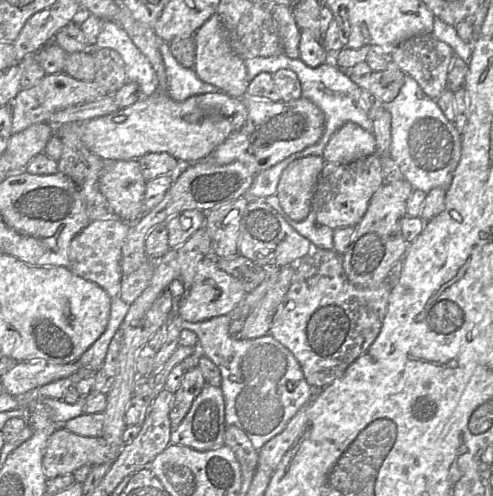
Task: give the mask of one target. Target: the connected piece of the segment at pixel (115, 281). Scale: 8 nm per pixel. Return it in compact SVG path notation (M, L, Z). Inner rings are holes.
M116 216L91 221L84 229L81 230L80 233L78 233L72 239L70 243L69 269L77 276L100 286L111 298L120 297L121 280L123 277L120 265L122 258L122 246L129 232L130 225L130 223L121 220Z

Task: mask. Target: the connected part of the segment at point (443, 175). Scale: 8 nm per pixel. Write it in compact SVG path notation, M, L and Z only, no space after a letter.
M406 75L397 97L386 105L386 109L389 110L392 121L390 157L397 163L405 179L414 189L425 193L436 187L447 190L461 158L462 138L454 124L444 115L437 101L426 95L414 78Z

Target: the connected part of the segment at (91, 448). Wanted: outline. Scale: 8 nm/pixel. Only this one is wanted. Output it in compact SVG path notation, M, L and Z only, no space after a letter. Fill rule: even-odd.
M65 427L57 428L50 436L42 460L42 468L46 478L54 478L72 474L81 466L113 463L120 450L109 445L102 437L87 437L75 434Z

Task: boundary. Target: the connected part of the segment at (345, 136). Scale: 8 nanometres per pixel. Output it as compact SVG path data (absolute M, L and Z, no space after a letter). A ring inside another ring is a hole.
M353 122L345 123L330 138L323 151L327 163L344 164L377 152L375 137Z

